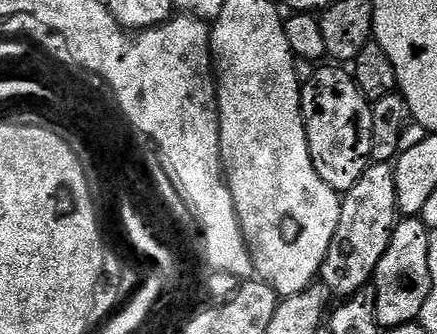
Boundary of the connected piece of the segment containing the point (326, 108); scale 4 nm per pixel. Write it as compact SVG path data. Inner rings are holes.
M343 67L320 68L303 85L300 94L300 113L304 119L304 129L306 130L306 142L310 150L310 158L314 162L314 170L335 192L345 193L362 178L362 174L367 170L372 159L370 154L370 134L372 133L372 104L358 90L353 73L343 72Z

